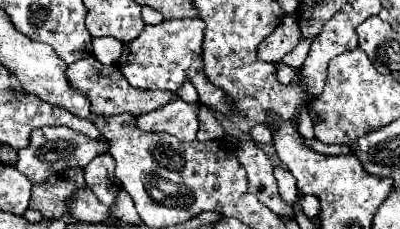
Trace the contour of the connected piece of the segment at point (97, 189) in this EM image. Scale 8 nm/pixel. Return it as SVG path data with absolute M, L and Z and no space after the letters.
M102 154L96 156L86 168L84 168L84 178L88 188L96 194L96 198L102 204L112 206L114 198L118 196L120 180L114 176L114 158L110 154Z

